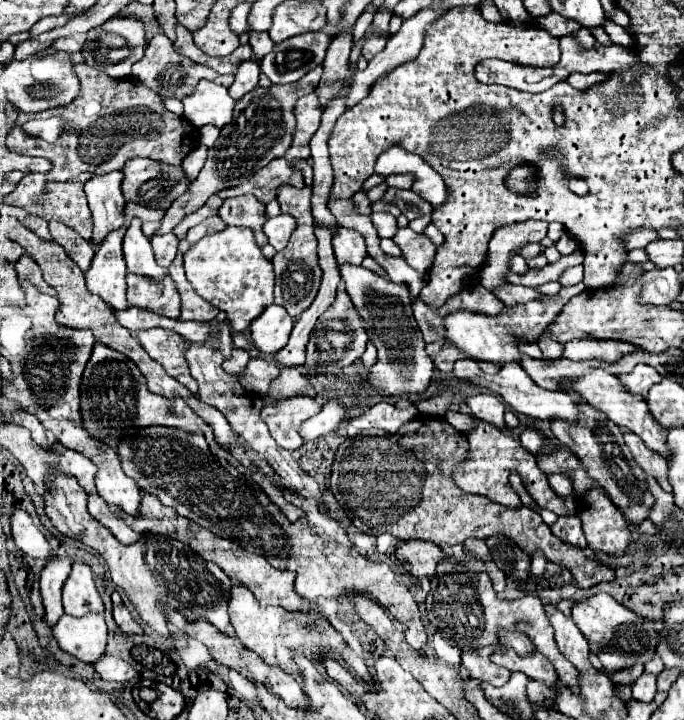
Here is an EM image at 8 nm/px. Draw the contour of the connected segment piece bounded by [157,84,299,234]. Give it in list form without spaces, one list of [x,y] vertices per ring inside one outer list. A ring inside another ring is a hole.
[[[273,84],[269,88],[257,86],[235,104],[233,122],[221,128],[221,136],[215,142],[215,146],[209,148],[207,162],[201,168],[199,176],[195,178],[195,182],[191,182],[187,194],[179,196],[165,212],[157,234],[171,232],[173,226],[179,220],[183,220],[185,214],[191,214],[197,208],[201,208],[209,196],[217,194],[223,188],[231,188],[249,180],[259,168],[267,166],[273,158],[279,158],[285,154],[285,150],[291,146],[291,136],[295,132],[293,108],[299,98],[297,88],[299,88],[297,84],[289,84],[289,86]]]

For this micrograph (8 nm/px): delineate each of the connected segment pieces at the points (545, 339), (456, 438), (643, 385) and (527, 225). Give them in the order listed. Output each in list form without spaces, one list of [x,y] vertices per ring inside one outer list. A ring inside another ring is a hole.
[[[543,334],[541,336],[541,340],[539,340],[539,346],[541,346],[541,350],[543,350],[543,358],[545,360],[555,360],[555,358],[561,358],[561,350],[563,350],[563,344],[559,344],[559,342],[555,342],[553,338],[551,338],[551,334]]]
[[[419,416],[403,424],[395,434],[359,434],[347,438],[333,462],[331,492],[353,524],[379,536],[389,532],[401,540],[425,540],[439,548],[461,544],[465,538],[491,538],[497,534],[513,540],[525,554],[543,554],[549,562],[569,570],[579,588],[615,580],[615,570],[595,558],[585,558],[579,546],[559,542],[541,514],[527,506],[509,508],[481,494],[467,494],[455,486],[453,470],[469,456],[467,436],[443,418]]]
[[[637,364],[631,372],[627,374],[617,374],[617,378],[621,380],[621,384],[631,392],[631,394],[639,394],[645,396],[647,390],[655,384],[661,382],[661,374],[647,364]]]
[[[531,220],[531,222],[517,222],[511,226],[505,226],[503,230],[497,230],[489,242],[489,254],[487,264],[479,272],[481,284],[487,290],[495,290],[507,282],[507,274],[511,272],[509,262],[513,256],[517,256],[515,250],[531,244],[541,242],[547,236],[547,222]]]

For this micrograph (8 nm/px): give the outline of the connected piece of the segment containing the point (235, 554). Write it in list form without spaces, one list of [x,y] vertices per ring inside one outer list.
[[[199,530],[195,532],[195,542],[197,542],[197,552],[209,560],[209,562],[215,562],[235,584],[241,584],[241,586],[247,586],[253,596],[263,604],[263,606],[281,606],[289,612],[317,612],[323,620],[327,620],[327,614],[323,612],[323,608],[315,602],[309,602],[309,600],[303,600],[295,588],[293,588],[293,582],[295,582],[295,572],[289,572],[289,570],[277,570],[273,568],[263,556],[259,554],[251,554],[247,552],[245,548],[241,548],[239,544],[231,542],[231,540],[225,540],[225,538],[219,538],[215,534],[211,534],[209,530]]]

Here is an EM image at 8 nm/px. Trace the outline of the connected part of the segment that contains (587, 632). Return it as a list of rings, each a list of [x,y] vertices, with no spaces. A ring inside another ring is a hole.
[[[599,592],[587,600],[581,600],[573,606],[571,612],[573,622],[583,632],[589,642],[591,652],[601,660],[607,672],[617,672],[623,668],[631,668],[633,664],[649,662],[655,656],[655,646],[661,630],[661,622],[657,620],[643,620],[625,606],[621,606],[613,596],[607,592]]]

